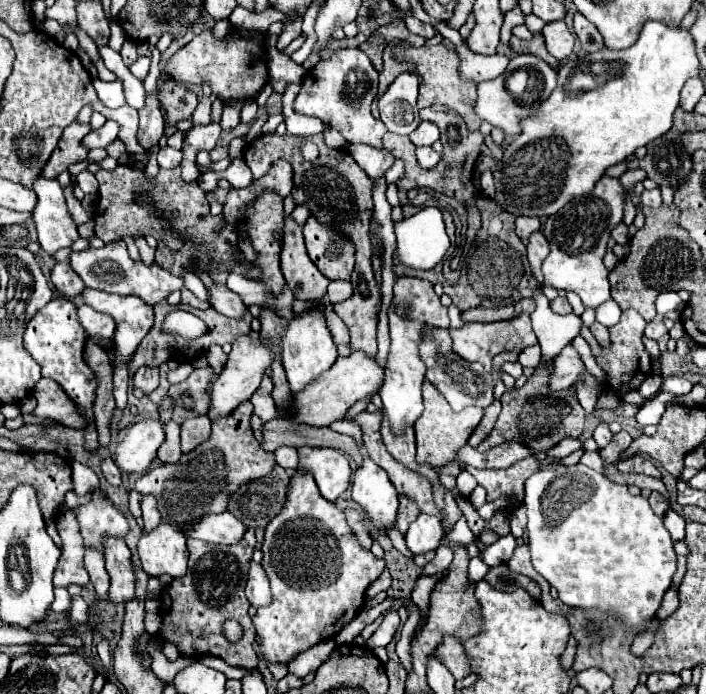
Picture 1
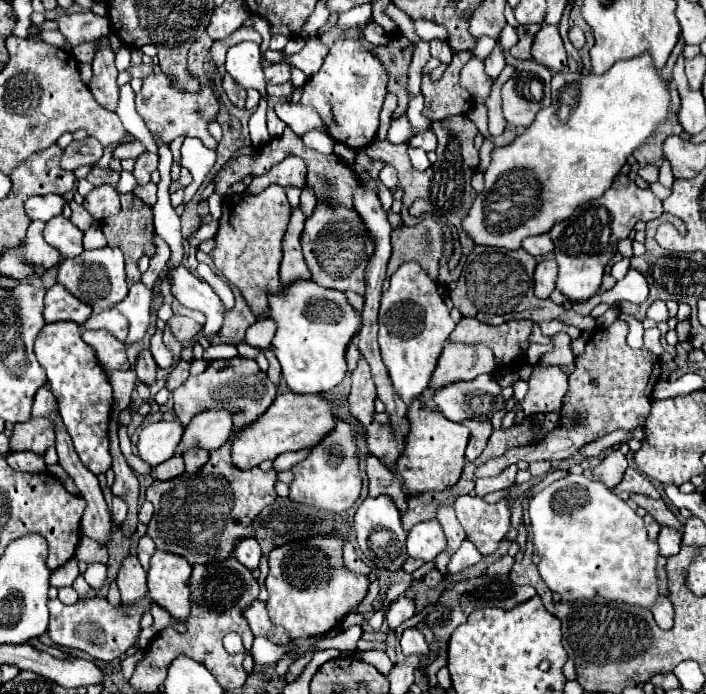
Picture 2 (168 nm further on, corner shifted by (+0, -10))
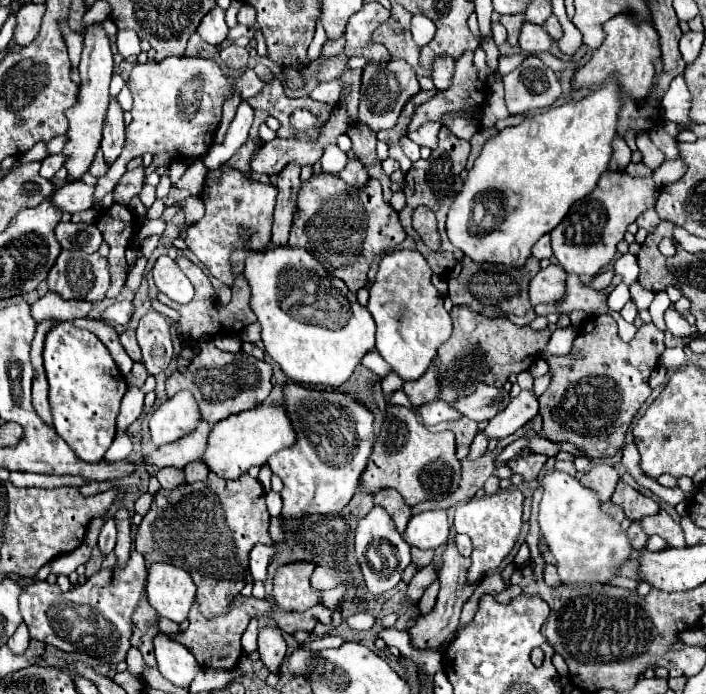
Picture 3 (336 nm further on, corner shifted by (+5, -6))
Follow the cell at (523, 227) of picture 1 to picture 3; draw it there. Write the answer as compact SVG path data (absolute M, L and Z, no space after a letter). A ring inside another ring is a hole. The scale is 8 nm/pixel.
M545 235L545 237L541 237L533 245L533 257L537 257L537 259L549 259L551 255L553 255L553 251L551 251L551 243L549 243L549 235Z

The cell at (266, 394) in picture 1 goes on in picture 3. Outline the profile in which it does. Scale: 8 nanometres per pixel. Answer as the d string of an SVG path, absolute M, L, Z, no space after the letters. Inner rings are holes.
M201 339L199 347L201 347L199 355L191 361L187 371L185 373L173 371L173 375L167 379L169 397L179 393L181 389L193 391L207 423L217 423L221 419L227 419L229 415L255 409L267 399L267 395L271 393L271 375L273 375L273 369L267 361L259 361L243 351L237 353L219 351L209 339Z

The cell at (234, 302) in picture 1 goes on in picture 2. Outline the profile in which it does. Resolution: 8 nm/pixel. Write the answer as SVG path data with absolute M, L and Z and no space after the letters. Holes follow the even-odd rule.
M178 267L172 275L172 293L184 307L198 309L206 315L204 335L212 339L222 327L226 315L224 303L214 293L214 289L206 281L196 279L186 267Z

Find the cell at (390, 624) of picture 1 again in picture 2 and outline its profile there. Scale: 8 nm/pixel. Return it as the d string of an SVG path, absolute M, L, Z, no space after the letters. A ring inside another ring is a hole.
M400 597L396 599L388 613L386 613L386 621L388 621L388 627L394 631L398 629L402 623L406 623L410 617L414 615L414 601L412 599L406 599L406 597Z

